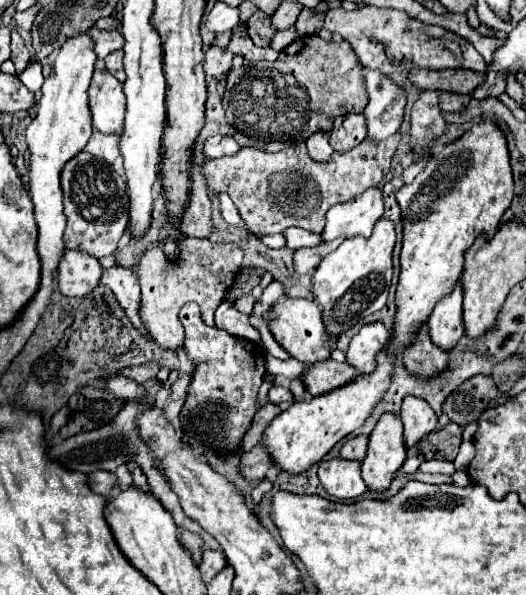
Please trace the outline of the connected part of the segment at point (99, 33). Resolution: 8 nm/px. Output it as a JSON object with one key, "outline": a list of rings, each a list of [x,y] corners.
{"outline":[[[91,28],[89,36],[95,40],[95,52],[97,52],[99,58],[105,58],[113,50],[121,50],[123,48],[123,36],[117,30],[105,32],[105,30],[99,30],[99,28]]]}

